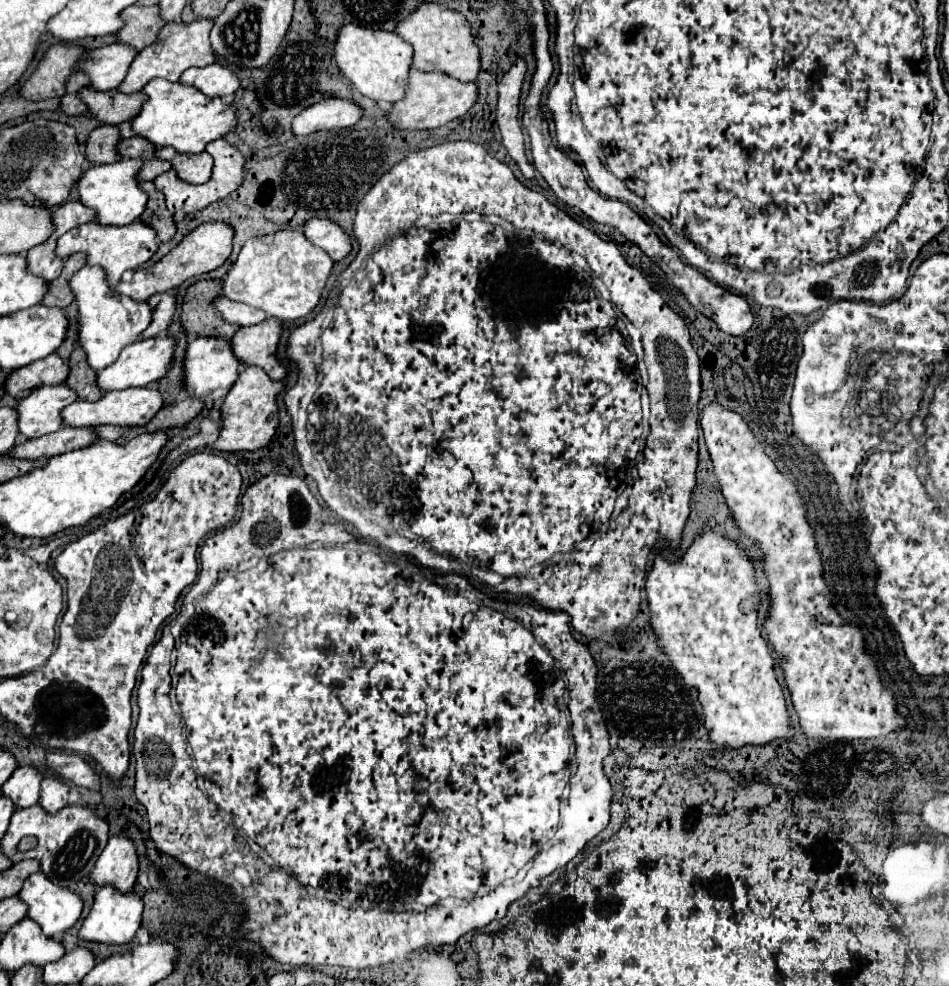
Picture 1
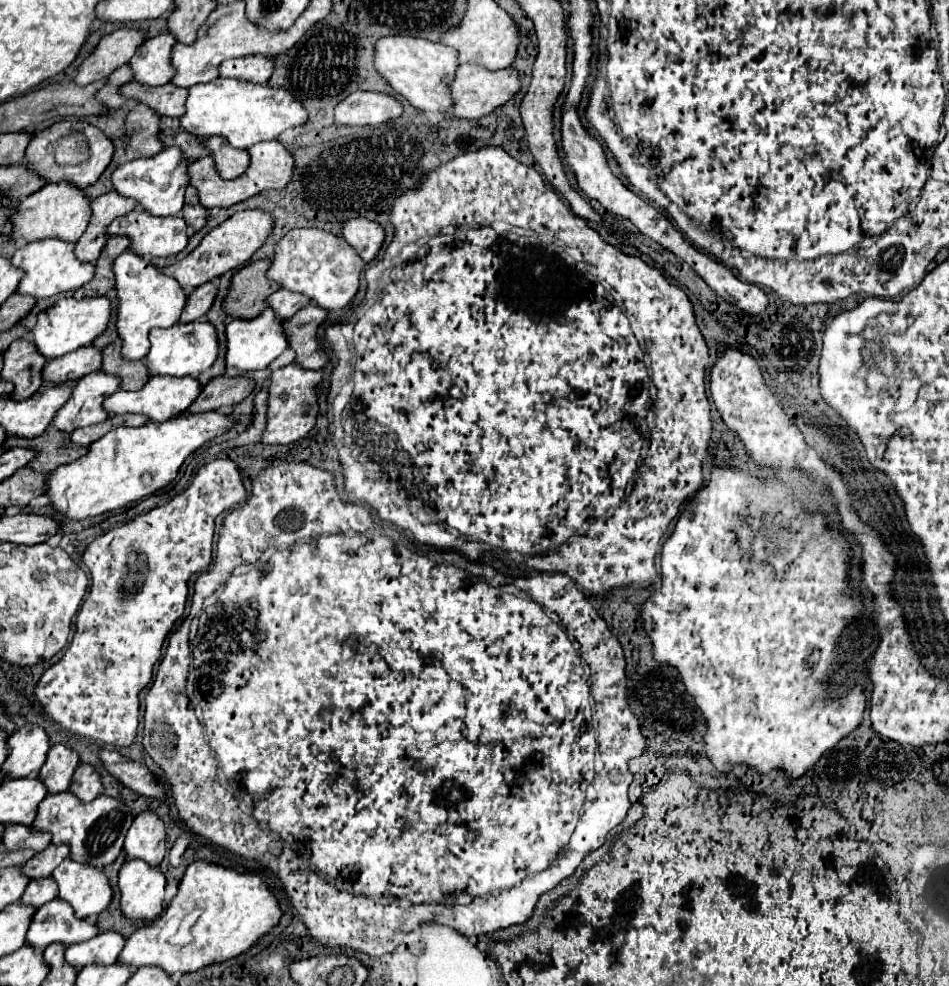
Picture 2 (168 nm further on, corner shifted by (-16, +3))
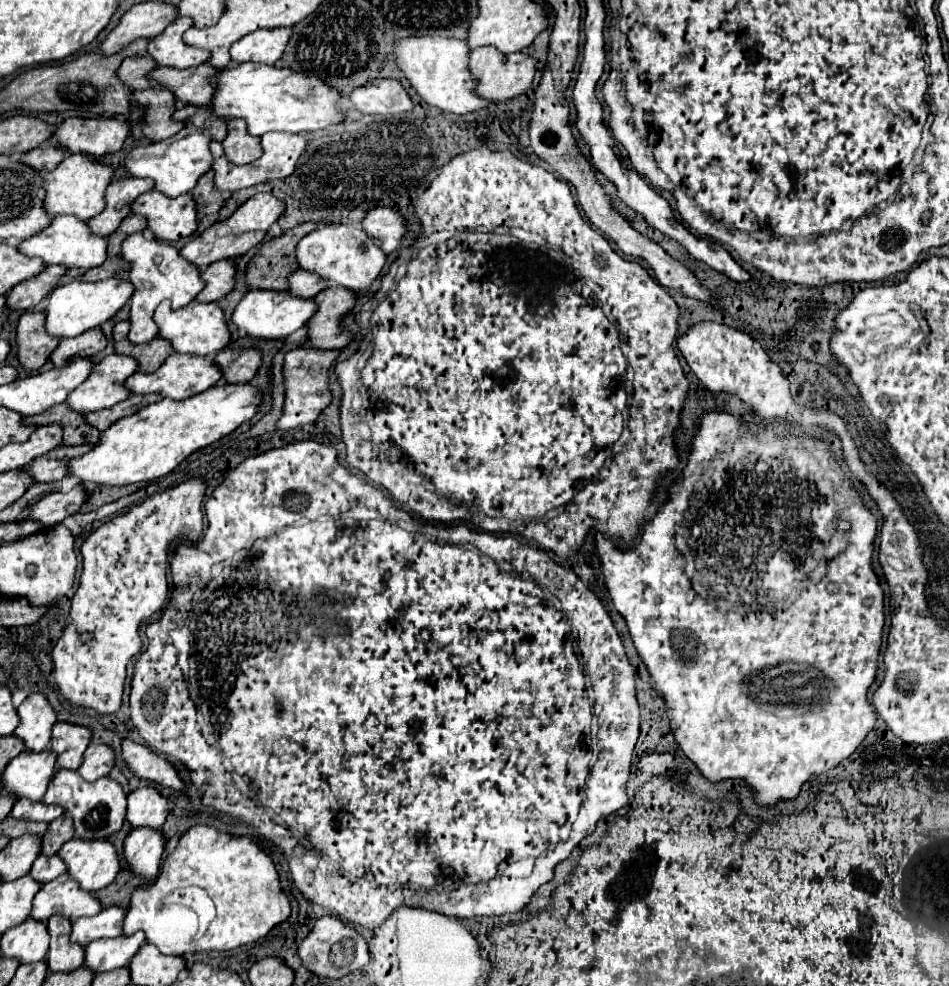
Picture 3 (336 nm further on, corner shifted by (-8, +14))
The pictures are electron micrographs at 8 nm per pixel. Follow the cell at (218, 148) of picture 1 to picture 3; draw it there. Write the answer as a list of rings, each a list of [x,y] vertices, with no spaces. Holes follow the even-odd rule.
[[[268,132],[264,136],[260,136],[260,144],[262,144],[262,156],[252,162],[252,164],[244,164],[244,166],[232,166],[226,158],[224,158],[224,150],[220,142],[212,142],[210,144],[210,152],[212,152],[212,170],[214,170],[214,186],[220,192],[236,192],[266,180],[274,180],[274,178],[286,178],[292,174],[296,160],[300,158],[300,154],[306,150],[308,138],[304,138],[302,134],[288,134],[288,132]]]

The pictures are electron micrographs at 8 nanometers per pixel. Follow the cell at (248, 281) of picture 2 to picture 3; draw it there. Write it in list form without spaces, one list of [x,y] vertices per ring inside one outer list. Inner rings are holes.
[[[308,222],[300,224],[292,230],[286,230],[282,236],[276,236],[260,246],[260,250],[252,256],[246,266],[246,284],[250,290],[286,290],[286,276],[298,270],[294,248],[296,242],[316,230],[318,224]]]

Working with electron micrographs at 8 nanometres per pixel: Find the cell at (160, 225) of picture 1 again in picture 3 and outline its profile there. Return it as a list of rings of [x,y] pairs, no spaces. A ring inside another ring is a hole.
[[[208,170],[194,186],[194,190],[190,192],[194,202],[196,202],[196,212],[200,216],[204,214],[214,214],[220,210],[220,206],[224,204],[224,198],[220,192],[214,190],[212,186],[212,170]]]

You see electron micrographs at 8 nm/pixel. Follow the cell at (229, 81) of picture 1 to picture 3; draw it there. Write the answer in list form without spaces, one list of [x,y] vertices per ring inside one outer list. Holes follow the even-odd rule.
[[[256,30],[246,34],[242,40],[232,44],[230,58],[234,64],[240,62],[258,62],[258,64],[274,64],[288,44],[292,30]]]

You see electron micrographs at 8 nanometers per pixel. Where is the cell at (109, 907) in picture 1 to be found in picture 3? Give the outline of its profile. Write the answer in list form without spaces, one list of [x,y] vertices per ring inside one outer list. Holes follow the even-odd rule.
[[[136,828],[124,840],[124,860],[132,876],[144,882],[154,882],[160,872],[160,862],[164,854],[164,836],[160,830]]]

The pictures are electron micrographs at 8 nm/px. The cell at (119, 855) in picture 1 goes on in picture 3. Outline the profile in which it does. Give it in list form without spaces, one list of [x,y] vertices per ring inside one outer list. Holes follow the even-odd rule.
[[[138,788],[128,794],[126,820],[132,828],[154,828],[158,830],[168,816],[168,802],[154,788]]]

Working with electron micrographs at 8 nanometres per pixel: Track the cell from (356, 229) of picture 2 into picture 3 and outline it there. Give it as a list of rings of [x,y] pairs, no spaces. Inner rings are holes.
[[[390,208],[368,210],[362,220],[362,228],[384,252],[394,252],[400,246],[400,238],[406,230],[404,220]]]

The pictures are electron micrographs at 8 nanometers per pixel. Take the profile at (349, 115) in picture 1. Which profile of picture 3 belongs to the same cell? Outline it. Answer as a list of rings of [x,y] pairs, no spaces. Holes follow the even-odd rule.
[[[374,80],[348,94],[362,114],[400,114],[412,110],[412,100],[398,80]]]

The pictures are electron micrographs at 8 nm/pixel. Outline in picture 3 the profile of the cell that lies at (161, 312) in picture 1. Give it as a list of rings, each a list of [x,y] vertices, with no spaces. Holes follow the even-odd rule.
[[[220,260],[202,272],[204,290],[194,298],[196,302],[216,302],[234,286],[234,260]]]

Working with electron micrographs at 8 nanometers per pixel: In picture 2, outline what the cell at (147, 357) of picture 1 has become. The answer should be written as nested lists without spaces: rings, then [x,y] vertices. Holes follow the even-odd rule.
[[[192,321],[192,323],[176,323],[168,329],[152,329],[150,331],[150,353],[146,355],[146,365],[150,375],[198,375],[212,367],[218,357],[218,335],[216,327],[208,321]]]

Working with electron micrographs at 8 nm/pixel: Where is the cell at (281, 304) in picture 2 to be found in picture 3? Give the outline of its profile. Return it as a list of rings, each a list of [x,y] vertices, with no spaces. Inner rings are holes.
[[[306,270],[292,272],[286,278],[286,282],[288,282],[288,294],[292,294],[296,298],[312,298],[322,288],[326,288],[326,282],[320,282],[320,278],[316,278],[316,274],[308,274]]]

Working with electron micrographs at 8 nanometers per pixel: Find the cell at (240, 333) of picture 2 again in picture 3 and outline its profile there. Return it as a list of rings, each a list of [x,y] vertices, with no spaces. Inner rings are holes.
[[[250,290],[240,304],[232,312],[232,324],[244,332],[248,338],[254,340],[282,340],[302,328],[308,318],[314,314],[312,300],[292,298],[288,292],[276,292],[276,290]]]

